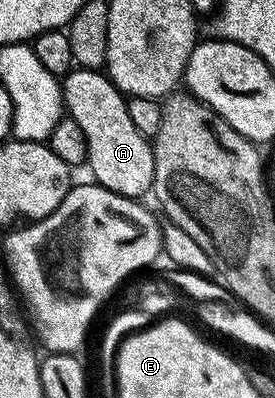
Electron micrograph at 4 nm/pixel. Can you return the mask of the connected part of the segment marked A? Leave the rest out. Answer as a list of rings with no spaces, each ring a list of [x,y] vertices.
[[[74,68],[65,75],[62,82],[62,97],[69,117],[82,129],[86,138],[88,151],[88,170],[94,173],[93,181],[117,194],[135,200],[141,199],[141,194],[149,195],[154,184],[154,148],[151,139],[141,134],[132,124],[132,116],[126,111],[126,98],[117,89],[105,73],[97,70]]]

